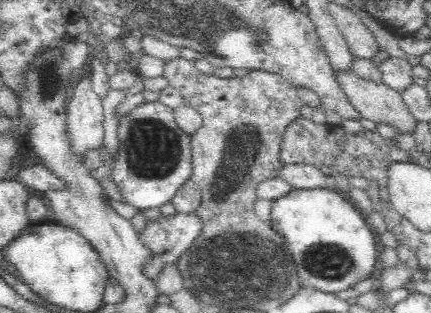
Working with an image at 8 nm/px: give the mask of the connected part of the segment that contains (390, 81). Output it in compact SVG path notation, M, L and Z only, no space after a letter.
M391 58L380 64L376 74L383 84L402 94L414 85L414 68L405 58Z

